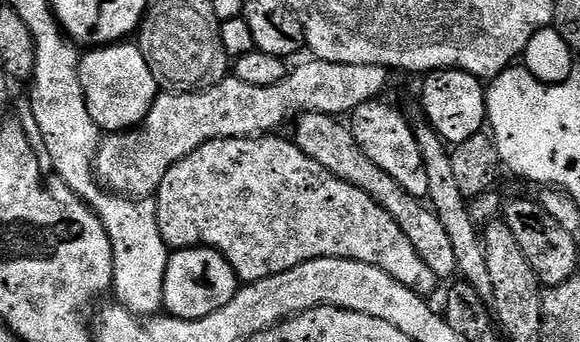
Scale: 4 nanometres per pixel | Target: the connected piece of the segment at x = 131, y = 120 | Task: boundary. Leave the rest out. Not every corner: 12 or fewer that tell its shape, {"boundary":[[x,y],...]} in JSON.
{"boundary":[[136,42],[80,57],[90,116],[104,134],[137,128],[158,82]]}

